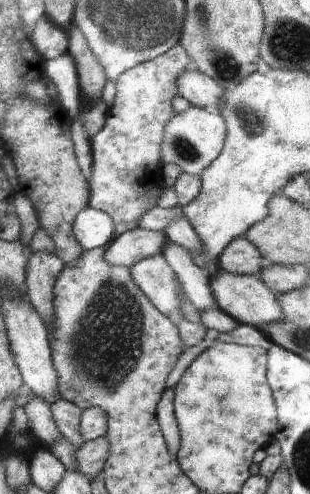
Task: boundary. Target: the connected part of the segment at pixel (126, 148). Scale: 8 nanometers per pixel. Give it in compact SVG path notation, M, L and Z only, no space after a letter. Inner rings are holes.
M178 43L158 58L148 60L116 80L114 102L106 114L103 129L92 139L91 207L106 212L114 222L116 236L139 227L140 216L156 204L148 201L148 191L160 188L160 154L163 133L174 114L172 98L178 95L176 80L186 69L186 50Z

